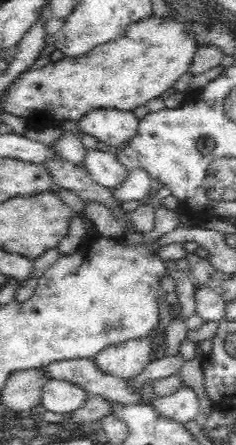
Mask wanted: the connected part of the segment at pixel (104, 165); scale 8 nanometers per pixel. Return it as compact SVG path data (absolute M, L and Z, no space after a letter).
M97 149L87 153L87 171L107 189L119 189L127 181L129 170L129 166L123 164L117 154Z

